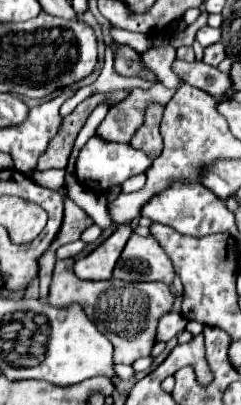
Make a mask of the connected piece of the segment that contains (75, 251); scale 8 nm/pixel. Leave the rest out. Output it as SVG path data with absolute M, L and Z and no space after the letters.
M82 239L72 241L72 243L66 243L66 245L58 247L56 257L58 257L58 259L64 259L64 257L76 257L76 255L80 255L80 253L84 251L84 247L86 247L86 241L82 241Z

